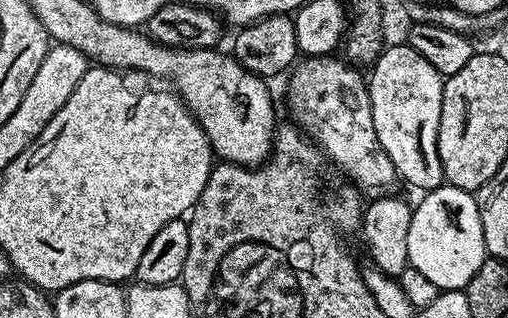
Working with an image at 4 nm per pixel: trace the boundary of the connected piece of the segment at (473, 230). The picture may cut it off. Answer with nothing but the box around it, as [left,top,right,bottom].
[407,184,487,291]

